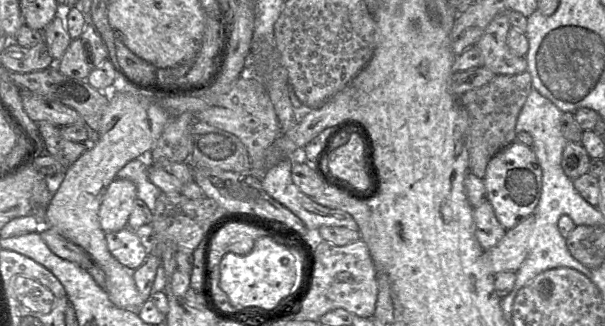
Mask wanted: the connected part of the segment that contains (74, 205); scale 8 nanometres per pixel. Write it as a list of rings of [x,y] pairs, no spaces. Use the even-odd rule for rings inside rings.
[[[117,76],[118,85],[109,91],[109,102],[105,108],[99,126],[99,140],[92,148],[88,148],[63,174],[63,180],[54,193],[45,214],[45,226],[50,227],[67,240],[80,246],[92,258],[106,275],[106,293],[109,300],[117,307],[125,310],[138,310],[146,300],[138,292],[133,273],[122,265],[110,253],[105,239],[105,232],[99,222],[99,208],[103,196],[110,183],[117,178],[117,173],[131,160],[143,158],[153,149],[164,128],[170,121],[165,109],[159,104],[160,95],[193,94],[207,89],[211,83],[205,80],[199,83],[183,84],[177,86],[151,86],[133,82]]]

